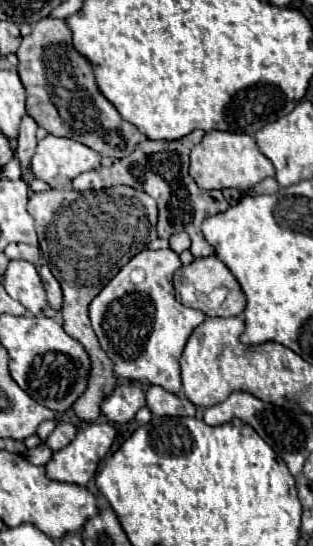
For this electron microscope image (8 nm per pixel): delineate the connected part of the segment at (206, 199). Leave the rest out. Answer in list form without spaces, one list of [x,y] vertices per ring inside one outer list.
[[[194,130],[192,134],[180,138],[180,140],[142,140],[136,150],[120,160],[114,160],[110,168],[98,168],[84,172],[72,180],[74,190],[84,192],[84,190],[104,190],[110,186],[126,184],[136,190],[148,192],[156,202],[158,202],[158,222],[156,222],[156,234],[158,238],[168,240],[172,234],[178,232],[188,232],[192,246],[190,252],[194,258],[200,256],[210,256],[214,254],[212,246],[204,240],[200,232],[200,224],[206,216],[224,212],[228,208],[228,202],[224,200],[222,192],[208,192],[196,186],[196,182],[188,174],[188,154],[190,150],[202,140],[204,132]]]

